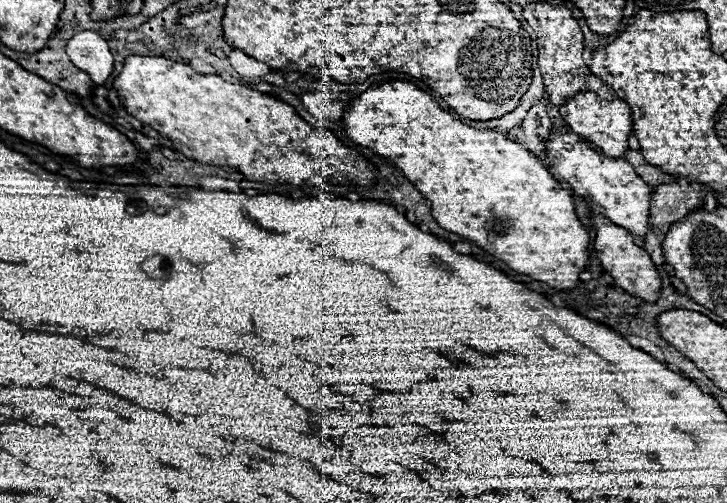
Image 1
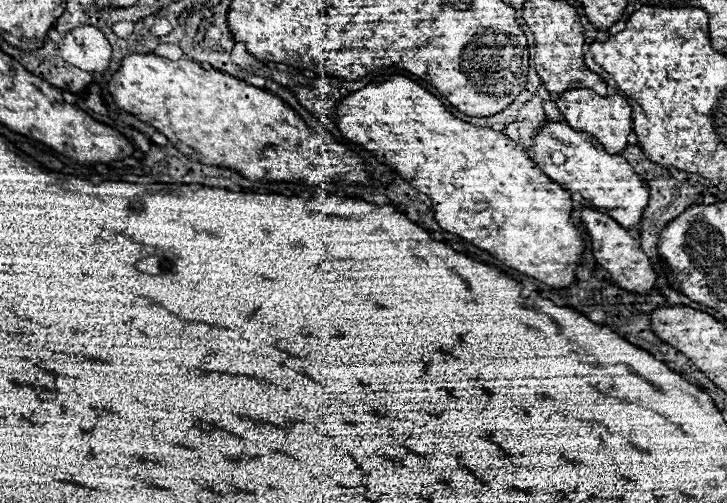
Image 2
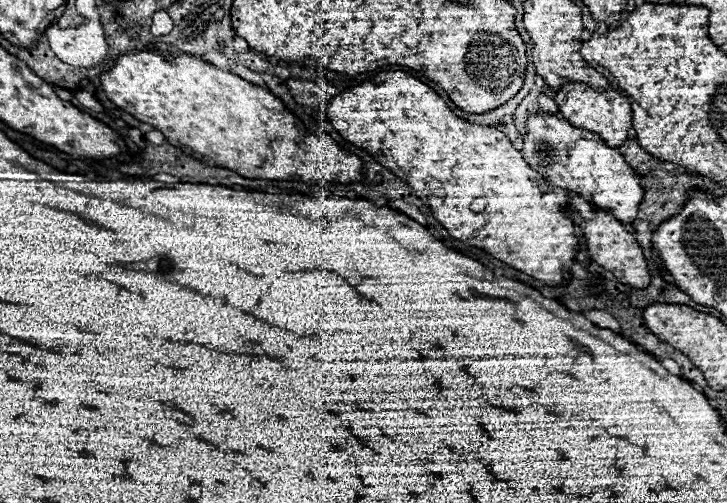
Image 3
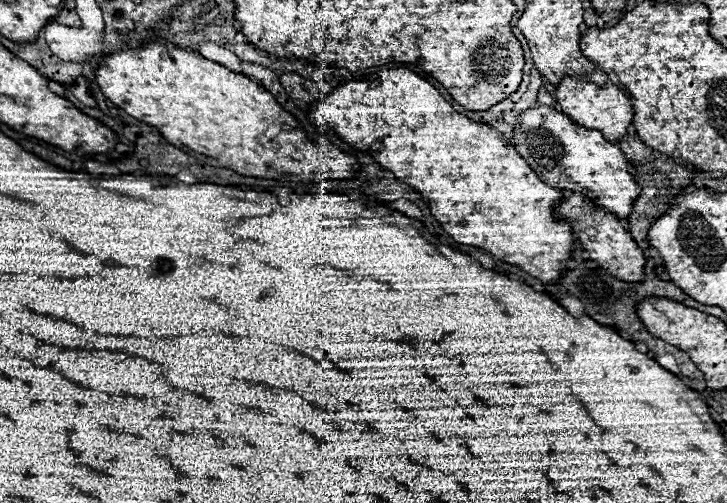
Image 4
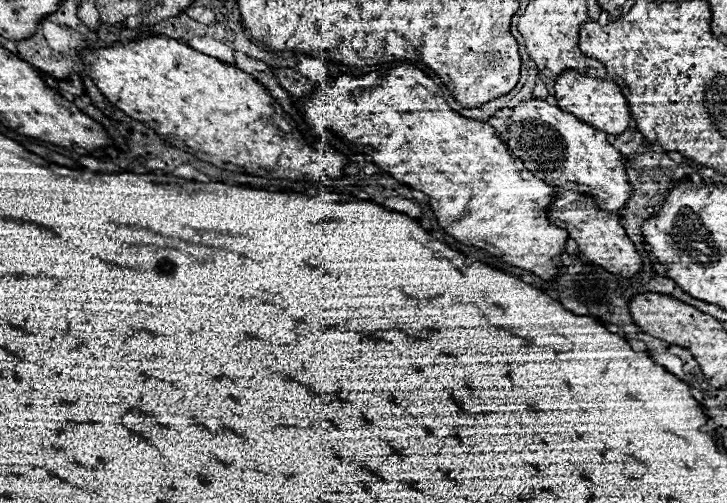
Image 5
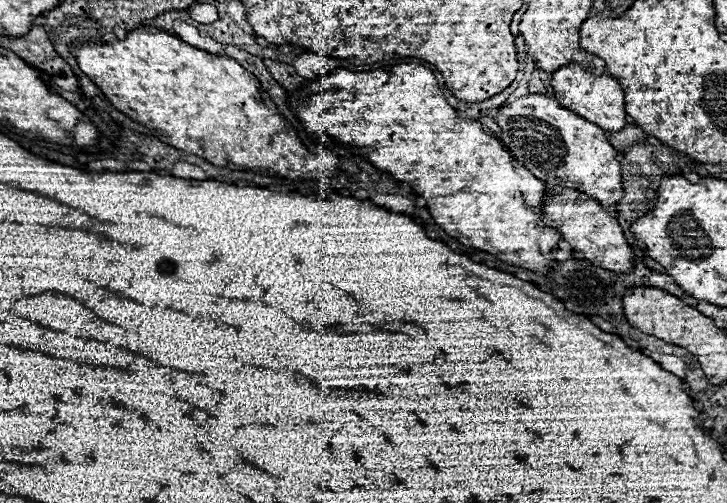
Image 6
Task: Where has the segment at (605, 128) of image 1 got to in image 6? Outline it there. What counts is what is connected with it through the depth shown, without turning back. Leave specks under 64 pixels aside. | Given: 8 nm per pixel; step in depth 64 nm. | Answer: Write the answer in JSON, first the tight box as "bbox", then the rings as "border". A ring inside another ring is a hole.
{"bbox":[552,64,626,132],"border":[[[566,64],[562,68],[558,68],[552,76],[552,88],[554,88],[554,96],[556,100],[564,106],[570,108],[572,112],[576,112],[578,116],[586,118],[588,122],[594,122],[596,126],[608,130],[608,132],[616,132],[626,124],[626,110],[624,110],[624,90],[618,84],[618,80],[614,80],[608,72],[596,76],[588,70],[584,70],[580,64]]]}

